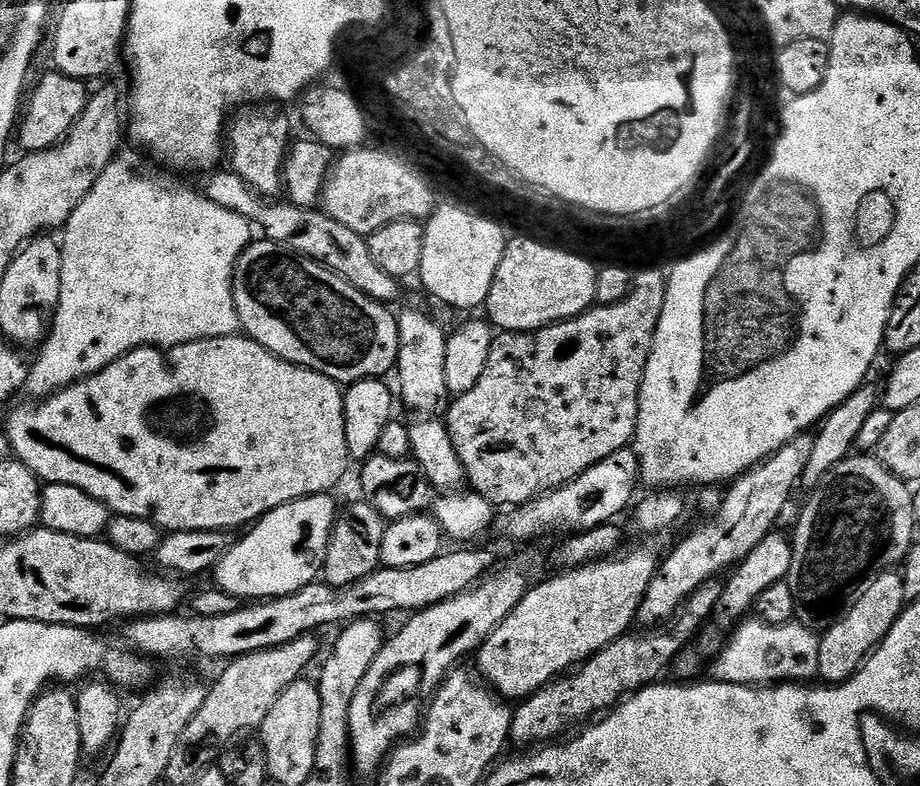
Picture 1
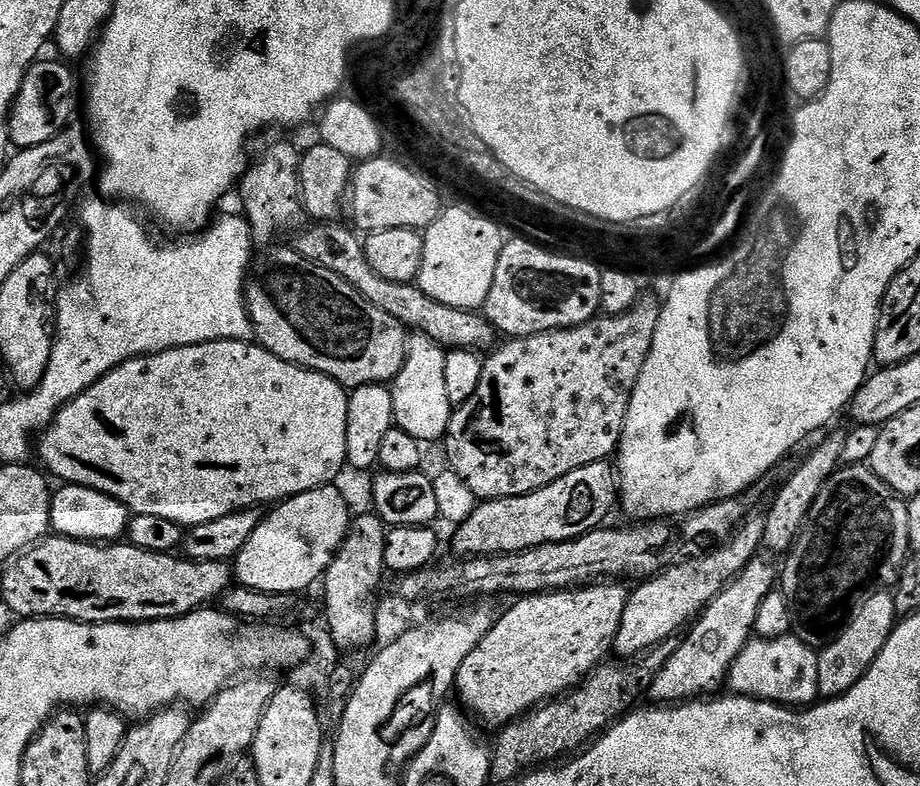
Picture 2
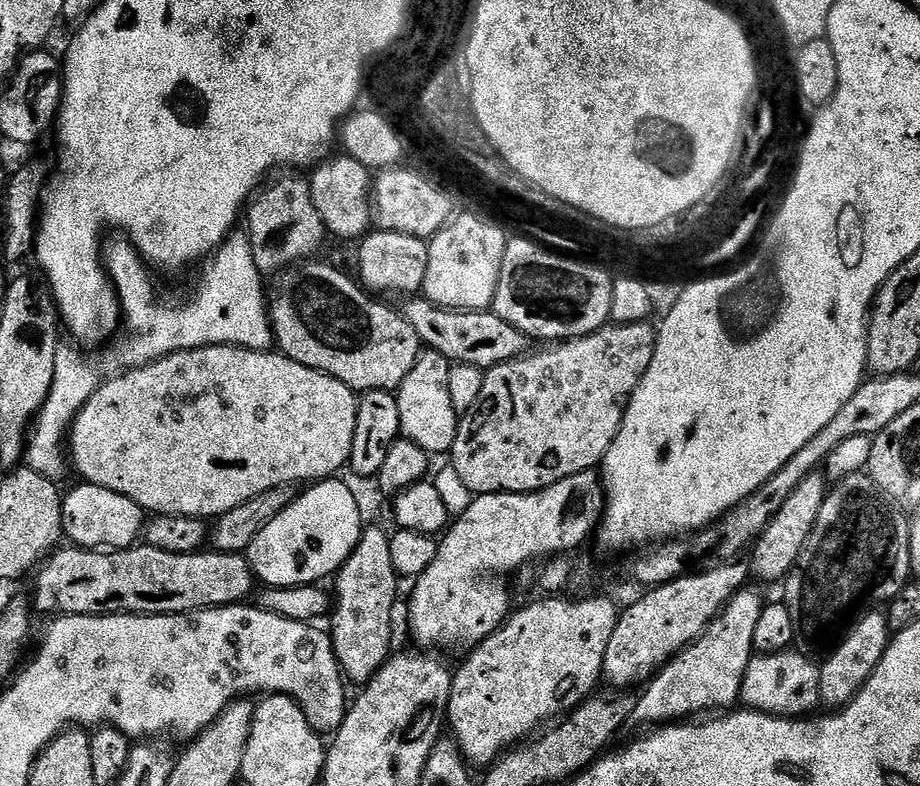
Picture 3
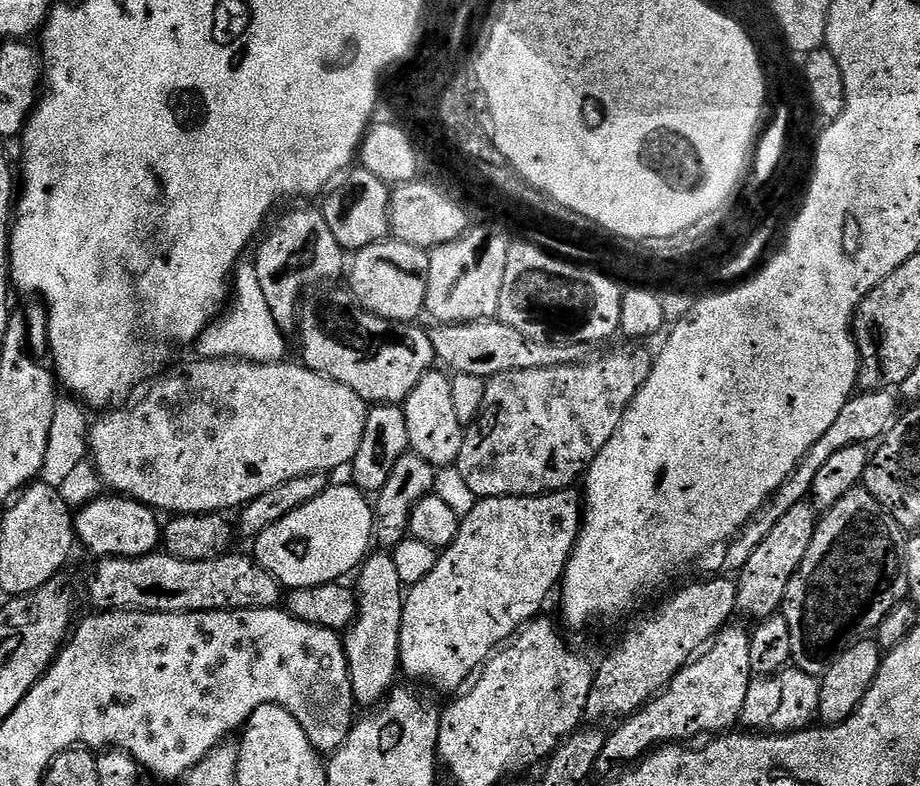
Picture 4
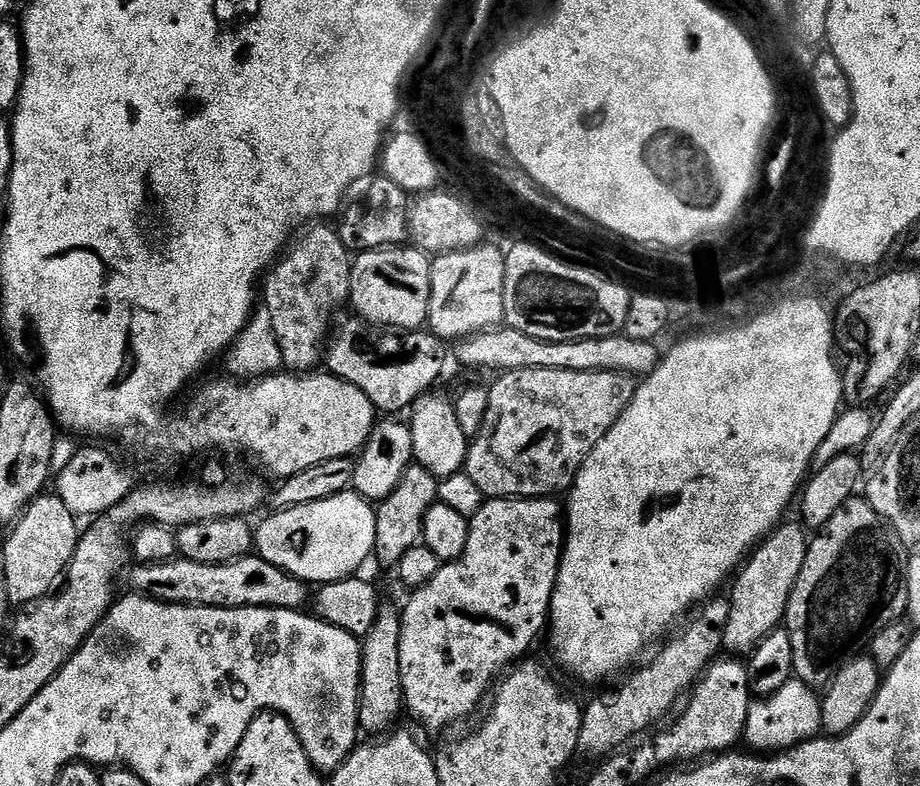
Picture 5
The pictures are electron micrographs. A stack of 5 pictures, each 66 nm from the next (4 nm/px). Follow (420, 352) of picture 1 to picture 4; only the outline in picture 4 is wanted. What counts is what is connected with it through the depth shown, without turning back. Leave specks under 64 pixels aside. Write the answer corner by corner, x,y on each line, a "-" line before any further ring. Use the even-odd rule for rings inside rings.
433,370
425,374
402,405
409,449
426,458
426,462
430,462
438,470
455,465
458,450
462,450
465,430
465,425
458,422
454,411
454,401
450,395
451,379
447,375
444,377
445,373
439,371

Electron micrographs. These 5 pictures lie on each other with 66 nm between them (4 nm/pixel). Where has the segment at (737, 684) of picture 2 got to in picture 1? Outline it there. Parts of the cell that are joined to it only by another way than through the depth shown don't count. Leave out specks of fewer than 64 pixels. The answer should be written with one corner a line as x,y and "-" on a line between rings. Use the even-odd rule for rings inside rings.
748,618
735,625
736,633
727,637
724,649
710,664
717,681
722,684
750,684
753,686
771,686
785,682
812,682
820,675
818,670
818,650
820,636
809,630
804,624
768,624
759,618

